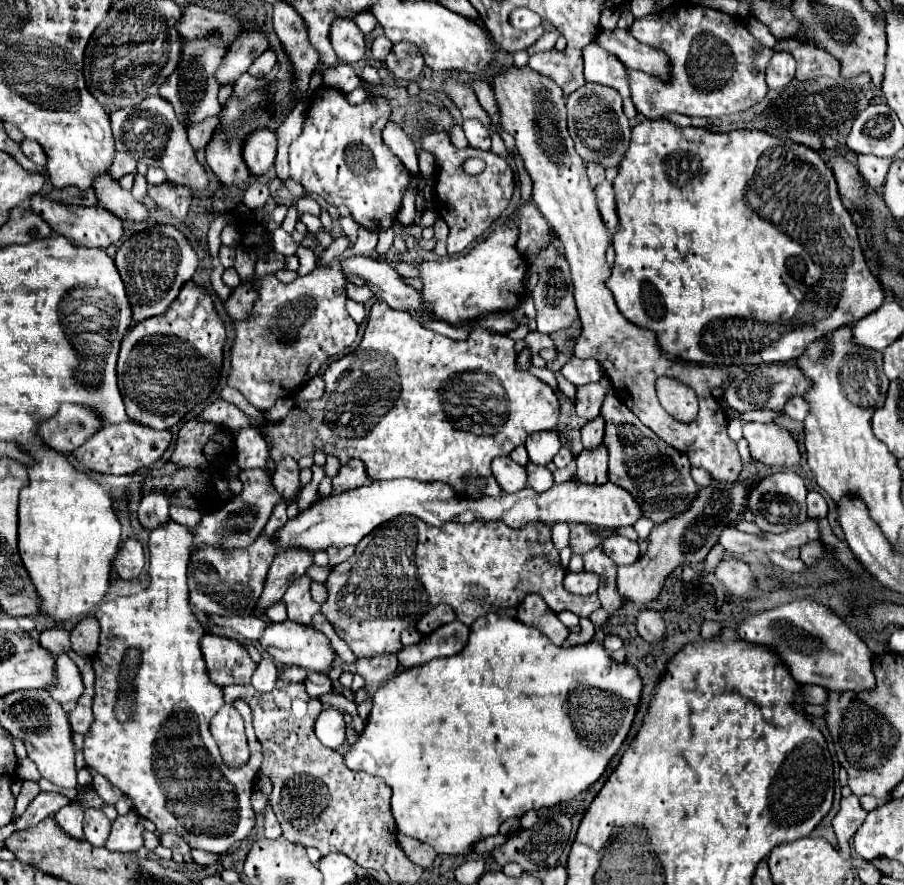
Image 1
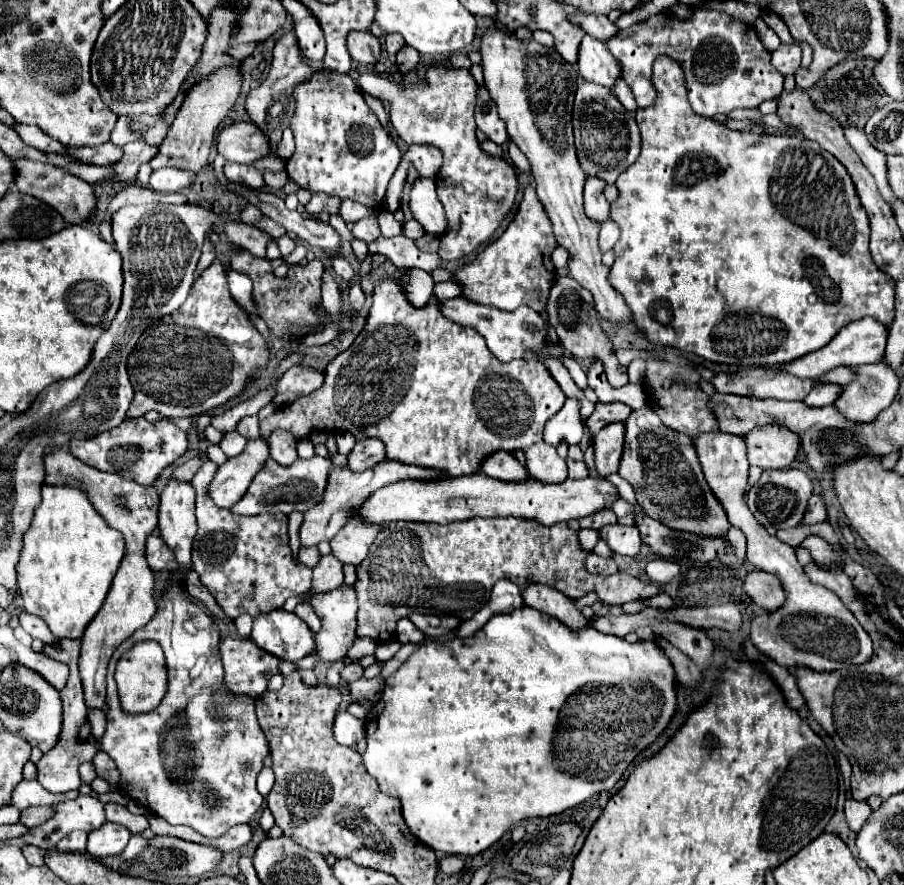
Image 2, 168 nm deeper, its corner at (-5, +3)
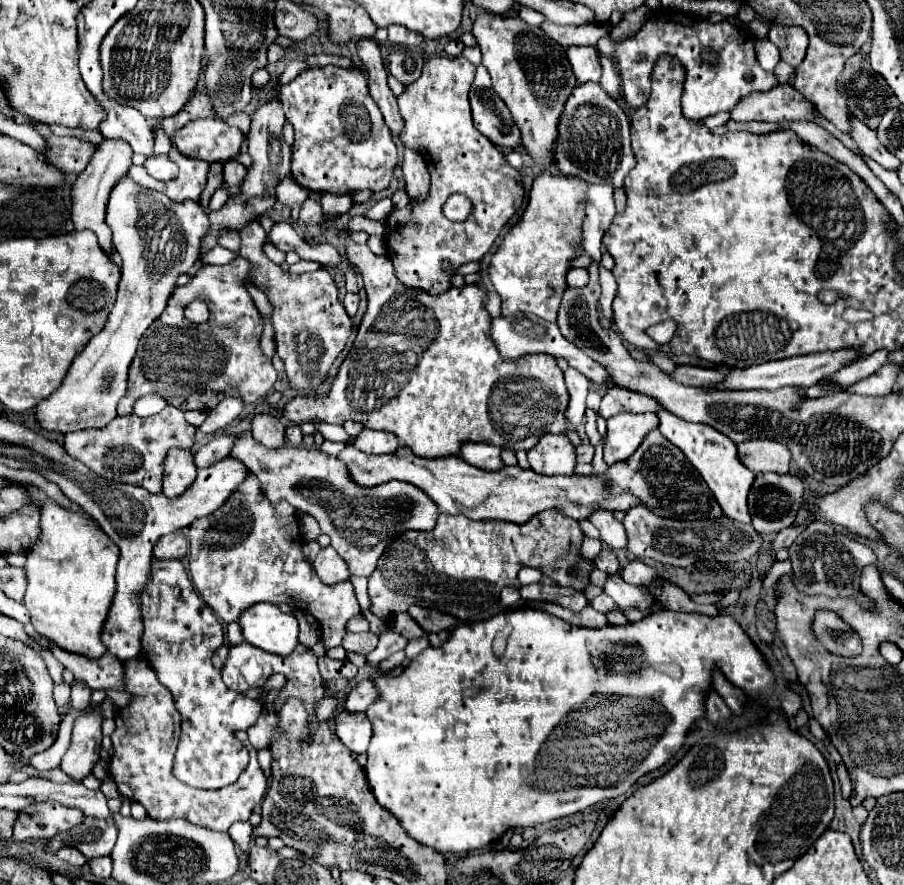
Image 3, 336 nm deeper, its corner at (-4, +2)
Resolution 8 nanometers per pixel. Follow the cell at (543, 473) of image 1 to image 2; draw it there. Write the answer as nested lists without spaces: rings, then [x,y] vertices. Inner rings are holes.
[[[535,443],[525,451],[527,455],[527,471],[529,477],[543,483],[561,483],[567,479],[567,463],[555,451],[555,447],[547,447],[545,443]]]

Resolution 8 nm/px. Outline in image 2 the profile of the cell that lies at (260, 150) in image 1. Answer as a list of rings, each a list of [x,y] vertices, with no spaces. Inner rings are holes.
[[[241,121],[225,127],[219,133],[217,151],[227,161],[251,165],[253,161],[271,155],[271,143],[255,123]]]

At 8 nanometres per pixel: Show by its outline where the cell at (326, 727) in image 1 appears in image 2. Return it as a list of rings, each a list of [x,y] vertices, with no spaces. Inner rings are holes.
[[[339,711],[333,723],[333,737],[337,743],[353,747],[359,739],[365,737],[365,723],[349,715],[347,711]]]

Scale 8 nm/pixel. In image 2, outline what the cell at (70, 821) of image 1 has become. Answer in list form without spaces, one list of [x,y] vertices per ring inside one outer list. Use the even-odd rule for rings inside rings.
[[[73,831],[69,835],[65,835],[59,843],[57,843],[57,849],[59,851],[85,851],[85,845],[87,845],[87,833],[83,831]]]

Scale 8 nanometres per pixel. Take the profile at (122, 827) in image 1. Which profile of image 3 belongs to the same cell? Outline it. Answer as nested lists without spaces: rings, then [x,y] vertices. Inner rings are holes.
[[[86,816],[78,826],[58,832],[50,840],[50,852],[56,852],[62,846],[74,846],[80,850],[86,858],[96,856],[108,856],[116,844],[116,828],[112,820],[106,818],[92,818]]]

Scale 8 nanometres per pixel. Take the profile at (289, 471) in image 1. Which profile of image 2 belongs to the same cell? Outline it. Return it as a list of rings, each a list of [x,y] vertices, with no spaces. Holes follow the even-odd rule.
[[[275,431],[273,439],[267,443],[271,459],[275,459],[281,467],[289,467],[297,461],[297,439],[293,435],[287,435],[285,431]]]

